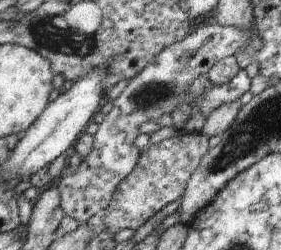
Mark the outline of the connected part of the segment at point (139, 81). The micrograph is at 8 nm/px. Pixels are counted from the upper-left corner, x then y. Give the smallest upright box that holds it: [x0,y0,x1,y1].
[58,22,252,224]

